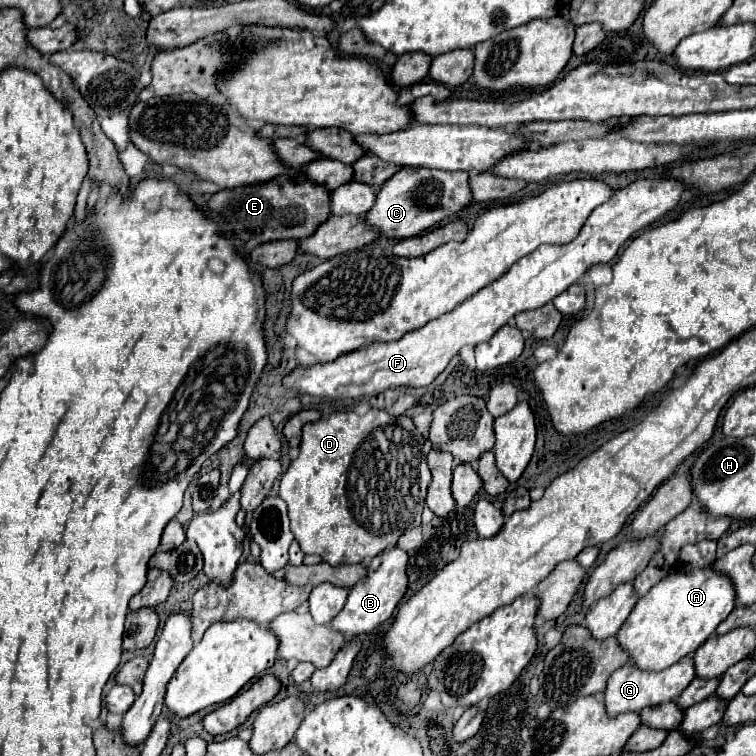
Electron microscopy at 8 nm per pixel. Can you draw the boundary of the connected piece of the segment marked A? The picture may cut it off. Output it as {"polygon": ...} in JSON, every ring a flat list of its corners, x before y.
{"polygon":[[685,568,665,576,645,596,639,598,627,622,617,632,619,644,631,654,631,660,641,670,659,672,693,654,729,616,735,606,733,584,713,572,713,568]]}

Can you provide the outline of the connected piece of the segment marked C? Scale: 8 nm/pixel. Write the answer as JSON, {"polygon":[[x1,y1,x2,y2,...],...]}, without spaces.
{"polygon":[[401,168,395,176,391,176,377,192,377,202,367,214,367,224,381,230,387,238,411,238,417,236,429,228,435,228,443,220,455,216,463,208,471,204,471,192,469,192,469,172,429,172,429,168]]}

